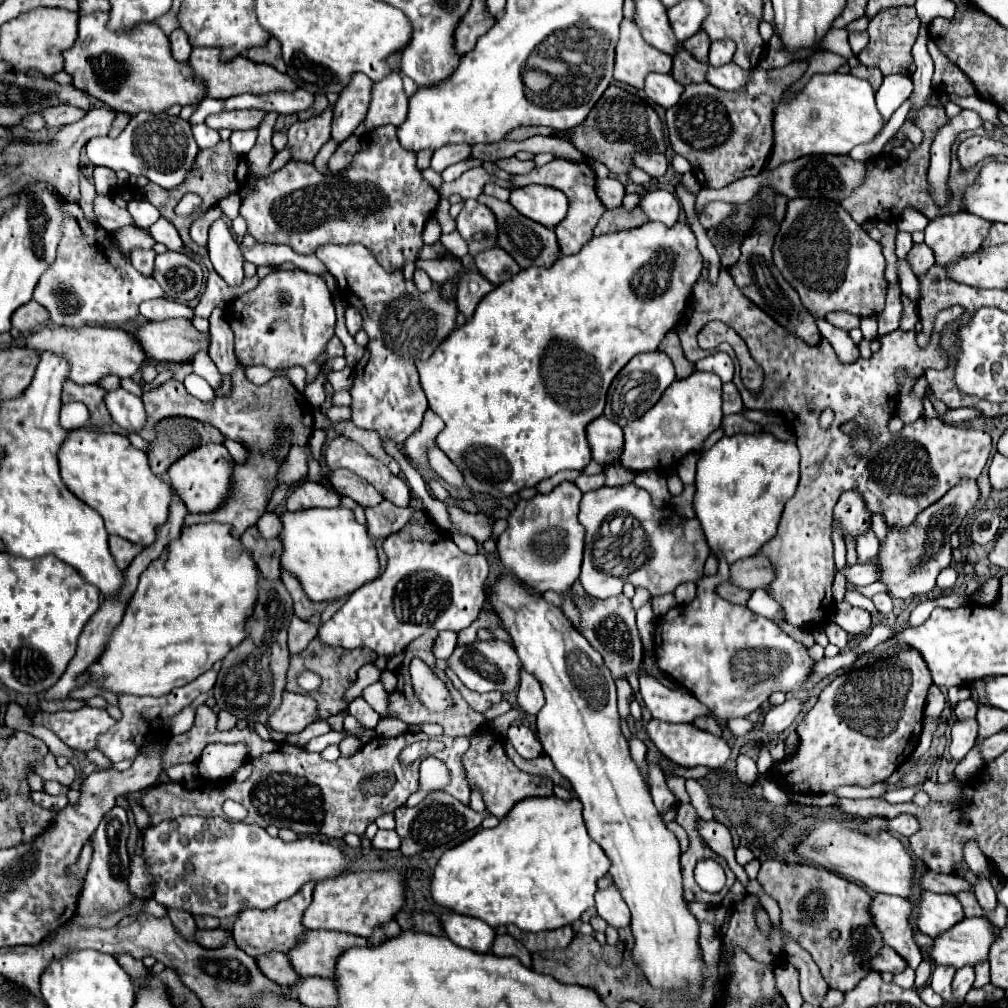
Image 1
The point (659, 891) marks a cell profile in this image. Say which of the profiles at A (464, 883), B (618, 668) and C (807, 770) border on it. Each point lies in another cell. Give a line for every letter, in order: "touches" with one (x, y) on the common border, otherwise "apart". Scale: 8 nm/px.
A: touches (590, 836)
B: touches (600, 654)
C: apart

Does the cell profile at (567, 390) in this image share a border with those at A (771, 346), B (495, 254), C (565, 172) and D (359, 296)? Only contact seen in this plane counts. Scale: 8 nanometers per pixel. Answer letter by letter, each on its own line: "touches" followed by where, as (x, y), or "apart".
A: touches (687, 302)
B: touches (508, 280)
C: touches (580, 248)
D: touches (426, 360)

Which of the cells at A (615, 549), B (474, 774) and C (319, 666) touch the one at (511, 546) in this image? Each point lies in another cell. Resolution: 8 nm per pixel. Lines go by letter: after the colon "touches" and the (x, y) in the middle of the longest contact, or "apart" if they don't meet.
A: touches (583, 535)
B: apart
C: apart

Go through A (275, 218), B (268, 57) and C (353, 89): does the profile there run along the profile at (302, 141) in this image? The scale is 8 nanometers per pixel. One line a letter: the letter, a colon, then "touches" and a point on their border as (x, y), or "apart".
A: touches (302, 161)
B: apart
C: touches (331, 123)

